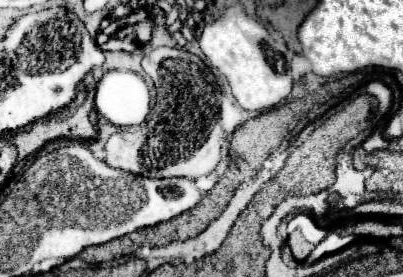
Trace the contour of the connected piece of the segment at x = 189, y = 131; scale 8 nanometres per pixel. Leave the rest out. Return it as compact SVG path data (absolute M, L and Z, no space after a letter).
M156 48L142 60L144 72L152 78L156 86L156 104L148 118L148 124L134 132L116 132L108 138L104 150L104 162L112 168L120 168L144 178L200 178L214 172L220 162L220 150L224 142L224 130L220 126L220 102L222 92L218 88L212 70L194 54L180 48Z

